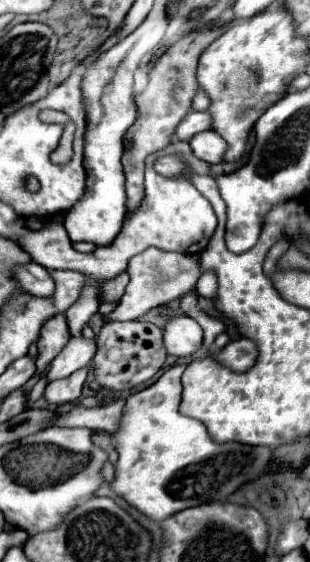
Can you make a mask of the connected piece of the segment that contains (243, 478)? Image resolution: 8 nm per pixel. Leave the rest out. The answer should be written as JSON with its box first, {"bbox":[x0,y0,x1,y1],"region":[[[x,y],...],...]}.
{"bbox":[109,363,271,521],"region":[[[185,363],[173,365],[151,387],[131,393],[125,399],[127,409],[123,409],[123,421],[119,421],[119,429],[113,433],[119,459],[115,463],[115,477],[109,487],[151,521],[163,521],[181,509],[201,505],[205,501],[225,501],[239,485],[261,477],[271,459],[271,451],[267,447],[249,447],[241,443],[217,445],[209,439],[203,423],[179,413],[181,375],[185,367]]]}

